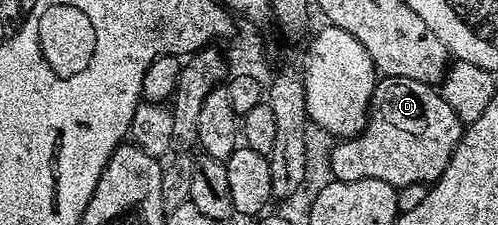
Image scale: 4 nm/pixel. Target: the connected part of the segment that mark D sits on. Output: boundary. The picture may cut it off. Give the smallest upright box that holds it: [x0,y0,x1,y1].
[330,77,464,187]

